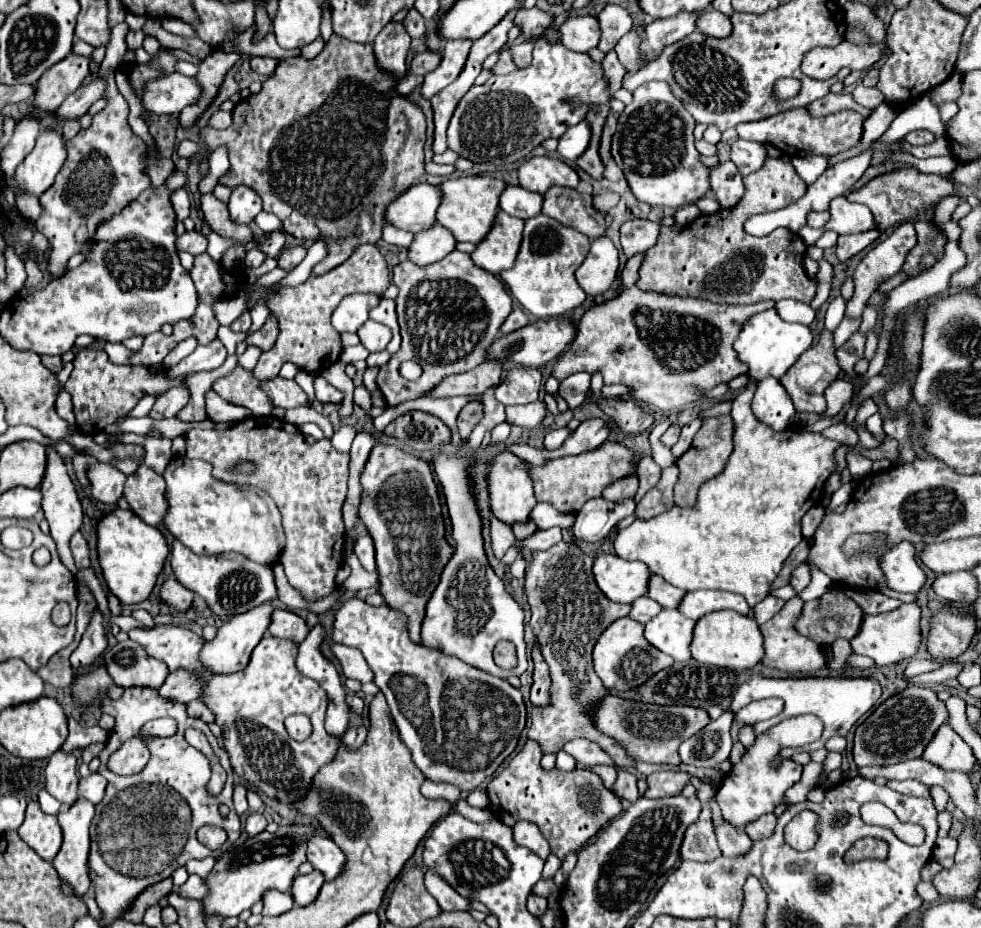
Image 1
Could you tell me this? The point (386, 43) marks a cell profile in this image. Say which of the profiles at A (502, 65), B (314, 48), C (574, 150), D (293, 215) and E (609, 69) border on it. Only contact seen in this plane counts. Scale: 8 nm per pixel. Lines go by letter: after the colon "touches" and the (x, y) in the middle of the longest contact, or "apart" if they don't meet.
A: apart
B: apart
C: apart
D: touches (380, 66)
E: apart

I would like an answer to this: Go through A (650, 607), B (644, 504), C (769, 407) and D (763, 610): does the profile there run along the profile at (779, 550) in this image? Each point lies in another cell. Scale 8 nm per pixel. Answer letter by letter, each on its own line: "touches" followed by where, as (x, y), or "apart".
A: apart
B: touches (656, 515)
C: touches (761, 421)
D: touches (760, 600)

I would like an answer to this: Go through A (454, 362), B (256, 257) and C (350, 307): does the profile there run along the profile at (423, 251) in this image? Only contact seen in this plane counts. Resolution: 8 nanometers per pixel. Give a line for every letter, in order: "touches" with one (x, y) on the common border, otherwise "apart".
A: touches (430, 263)
B: apart
C: apart

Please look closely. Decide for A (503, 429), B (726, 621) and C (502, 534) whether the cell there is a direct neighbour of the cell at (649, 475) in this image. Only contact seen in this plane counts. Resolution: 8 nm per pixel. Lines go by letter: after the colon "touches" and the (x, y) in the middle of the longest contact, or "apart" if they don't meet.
A: apart
B: apart
C: apart

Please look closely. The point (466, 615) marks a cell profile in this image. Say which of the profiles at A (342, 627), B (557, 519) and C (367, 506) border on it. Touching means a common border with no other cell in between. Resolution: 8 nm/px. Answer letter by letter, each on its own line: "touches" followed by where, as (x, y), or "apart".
A: touches (463, 661)
B: apart
C: touches (433, 591)

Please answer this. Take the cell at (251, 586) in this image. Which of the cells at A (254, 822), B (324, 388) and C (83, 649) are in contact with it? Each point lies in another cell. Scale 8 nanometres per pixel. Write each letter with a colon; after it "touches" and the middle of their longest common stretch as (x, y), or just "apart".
A: apart
B: apart
C: apart

